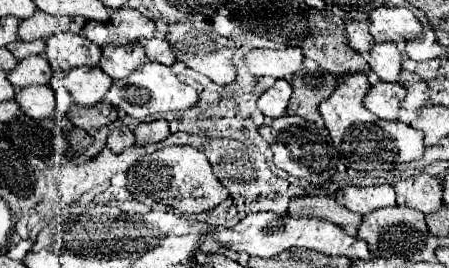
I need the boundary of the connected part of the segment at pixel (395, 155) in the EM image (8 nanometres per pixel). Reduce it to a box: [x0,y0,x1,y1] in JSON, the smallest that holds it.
[319,72,423,184]

